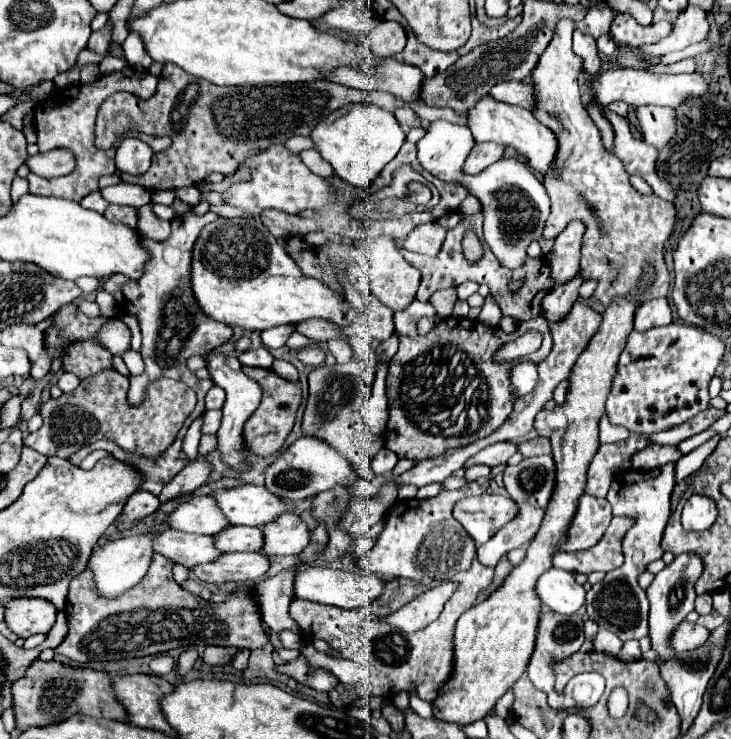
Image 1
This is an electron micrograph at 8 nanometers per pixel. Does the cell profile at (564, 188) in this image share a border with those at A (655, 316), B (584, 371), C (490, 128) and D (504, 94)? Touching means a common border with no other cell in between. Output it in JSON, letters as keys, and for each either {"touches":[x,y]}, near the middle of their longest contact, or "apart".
{"A":{"touches":[648,299]},"B":{"touches":[624,296]},"C":{"touches":[552,134]},"D":{"touches":[532,96]}}

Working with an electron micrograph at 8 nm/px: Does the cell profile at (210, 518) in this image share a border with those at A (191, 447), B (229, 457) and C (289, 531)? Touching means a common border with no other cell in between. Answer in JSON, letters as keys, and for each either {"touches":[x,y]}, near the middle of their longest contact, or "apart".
{"A":"apart","B":"apart","C":"apart"}

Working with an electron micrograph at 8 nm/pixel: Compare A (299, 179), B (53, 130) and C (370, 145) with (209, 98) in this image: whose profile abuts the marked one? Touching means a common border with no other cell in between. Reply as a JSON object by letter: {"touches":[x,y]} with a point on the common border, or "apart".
{"A":{"touches":[260,151]},"B":{"touches":[112,95]},"C":{"touches":[346,105]}}

